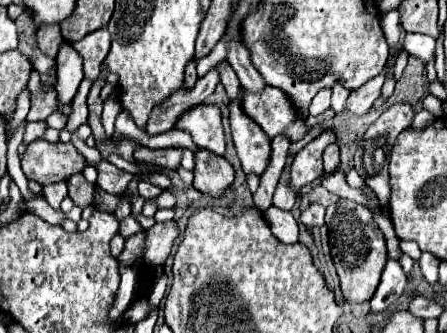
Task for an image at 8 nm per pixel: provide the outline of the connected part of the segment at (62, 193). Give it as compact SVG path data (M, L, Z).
M59 182L59 184L51 184L51 186L43 186L43 198L55 208L59 210L59 204L63 198L67 198L67 184Z

